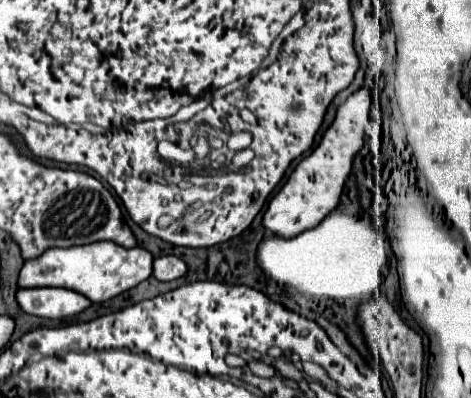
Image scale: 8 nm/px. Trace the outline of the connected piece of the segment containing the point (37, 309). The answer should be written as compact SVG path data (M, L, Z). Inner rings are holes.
M33 287L33 289L19 289L17 291L19 307L31 315L49 317L49 319L63 319L85 311L91 301L65 287Z

